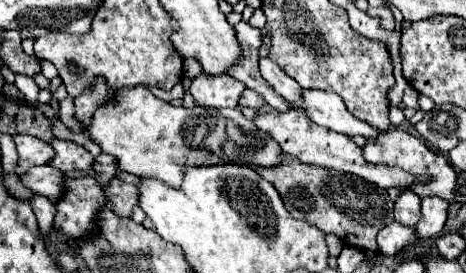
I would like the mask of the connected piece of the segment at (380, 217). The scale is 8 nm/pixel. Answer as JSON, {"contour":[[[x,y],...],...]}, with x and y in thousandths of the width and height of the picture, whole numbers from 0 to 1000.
{"contour":[[[609,568],[605,604],[588,619],[562,619],[545,612],[571,663],[579,663],[597,707],[605,714],[605,736],[622,788],[631,802],[648,802],[695,853],[725,861],[742,897],[768,905],[768,912],[798,912],[807,919],[807,846],[820,824],[833,824],[845,810],[841,788],[841,729],[828,692],[815,692],[803,670],[790,670],[773,648],[725,634],[712,619],[682,619],[674,604],[657,604],[639,590],[635,575]]]}

